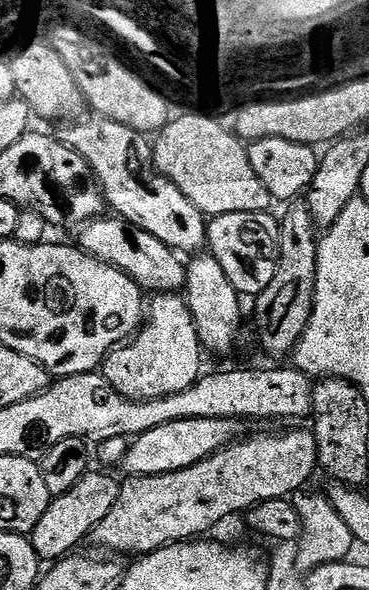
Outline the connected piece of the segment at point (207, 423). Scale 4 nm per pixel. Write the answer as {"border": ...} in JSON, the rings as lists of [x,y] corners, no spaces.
{"border":[[[185,418],[181,422],[165,422],[165,426],[156,426],[154,430],[145,430],[145,434],[134,437],[128,443],[127,453],[121,465],[128,477],[156,476],[185,470],[214,452],[227,448],[244,435],[244,425],[229,418]]]}

